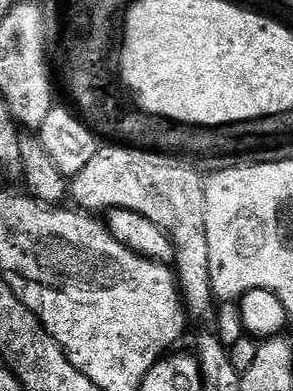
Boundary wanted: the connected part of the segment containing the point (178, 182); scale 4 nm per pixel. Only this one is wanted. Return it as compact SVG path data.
M105 145L97 150L91 162L71 179L71 199L82 212L108 213L114 209L118 211L134 211L147 221L155 221L159 229L163 229L173 242L177 251L175 260L175 274L179 284L185 309L190 316L205 315L215 304L211 277L211 257L207 249L207 205L205 204L205 179L197 171L188 167L188 162L177 157L158 155L155 151L139 151L136 147L124 145Z

